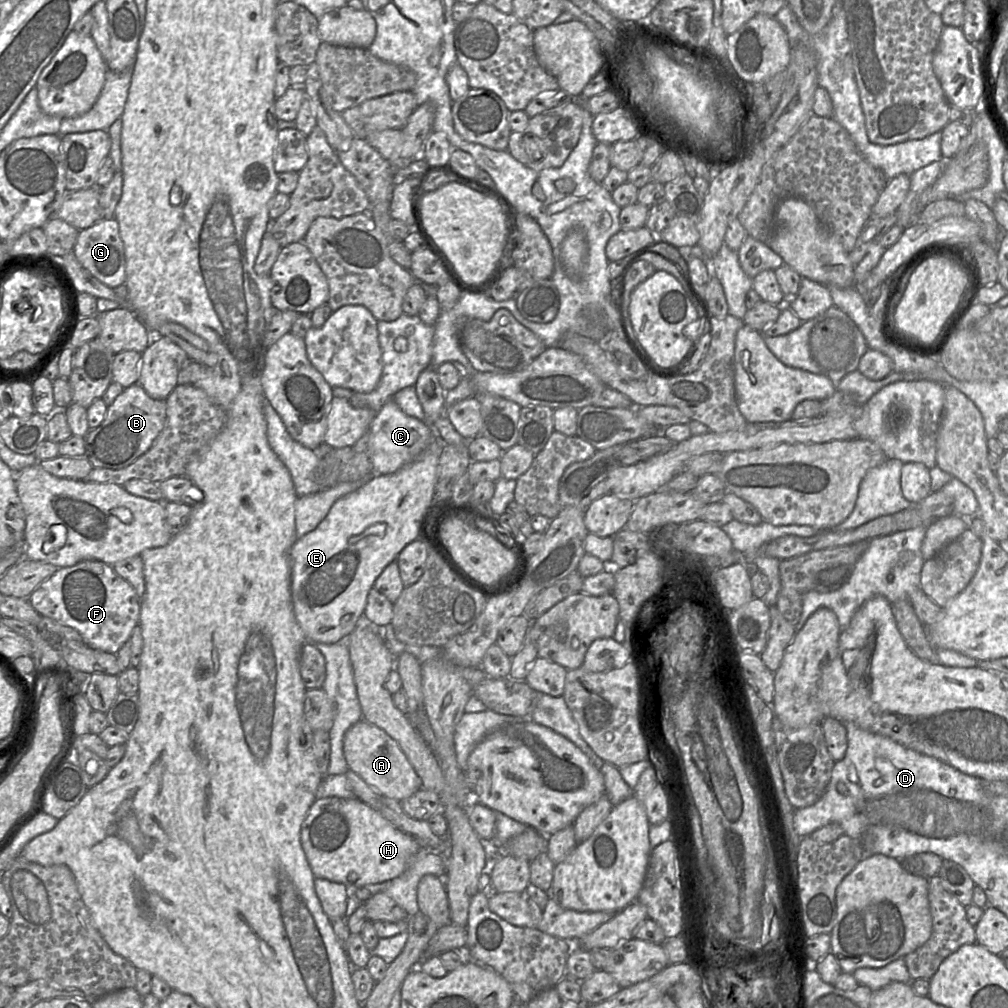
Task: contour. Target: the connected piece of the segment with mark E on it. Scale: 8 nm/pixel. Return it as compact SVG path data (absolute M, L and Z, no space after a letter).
M434 436L429 446L411 463L387 475L371 475L359 489L341 497L327 516L311 532L291 547L291 598L295 618L307 642L334 644L349 635L363 622L368 593L377 577L409 543L421 537L434 507L437 467L444 441Z

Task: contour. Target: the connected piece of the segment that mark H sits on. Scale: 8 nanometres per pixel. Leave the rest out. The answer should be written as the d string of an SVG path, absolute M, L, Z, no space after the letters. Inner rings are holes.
M328 797L317 799L313 805L310 807L309 812L302 824L301 828L301 845L312 872L316 878L323 878L337 883L343 883L349 891L349 896L351 892L360 887L379 887L385 882L388 882L398 876L400 876L408 867L411 858L421 849L420 843L411 835L403 832L396 826L394 826L390 821L384 818L379 812L371 808L369 805L363 803L358 799L344 799L338 797ZM350 872L355 872L358 878L355 882L348 880L348 875Z

